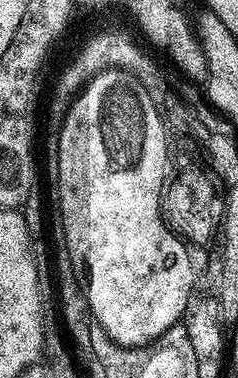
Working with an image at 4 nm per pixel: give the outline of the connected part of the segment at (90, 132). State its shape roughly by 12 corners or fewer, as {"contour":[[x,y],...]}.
{"contour":[[99,73],[58,134],[63,241],[115,343],[185,315],[157,220],[165,136]]}

